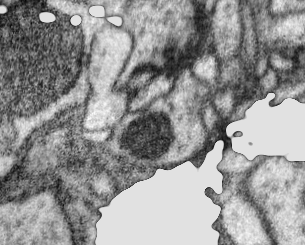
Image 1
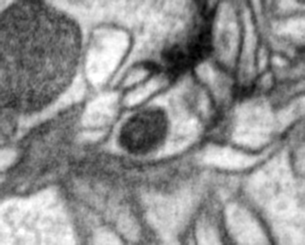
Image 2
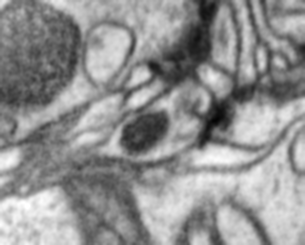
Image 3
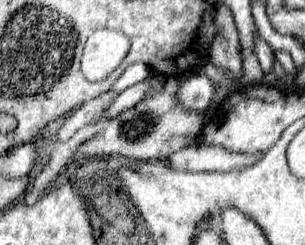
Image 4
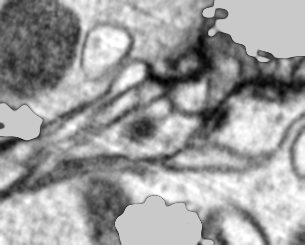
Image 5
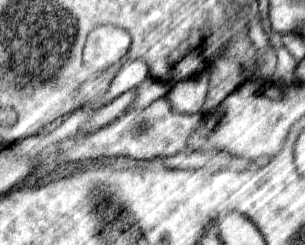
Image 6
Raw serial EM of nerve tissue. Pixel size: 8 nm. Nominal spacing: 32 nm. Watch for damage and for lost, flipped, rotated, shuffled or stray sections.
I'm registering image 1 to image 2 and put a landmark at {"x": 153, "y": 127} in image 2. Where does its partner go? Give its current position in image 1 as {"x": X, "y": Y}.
{"x": 156, "y": 132}

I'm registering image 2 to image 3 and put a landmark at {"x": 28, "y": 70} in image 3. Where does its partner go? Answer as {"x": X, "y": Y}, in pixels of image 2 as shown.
{"x": 31, "y": 69}

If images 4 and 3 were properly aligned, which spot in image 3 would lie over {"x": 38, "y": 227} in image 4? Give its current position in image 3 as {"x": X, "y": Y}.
{"x": 31, "y": 214}

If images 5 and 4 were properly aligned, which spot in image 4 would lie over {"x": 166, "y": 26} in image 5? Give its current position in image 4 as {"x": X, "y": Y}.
{"x": 163, "y": 28}

